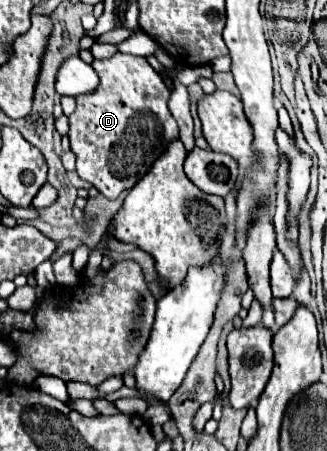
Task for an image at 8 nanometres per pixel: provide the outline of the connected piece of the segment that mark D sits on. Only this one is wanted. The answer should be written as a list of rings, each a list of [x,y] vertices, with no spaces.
[[[117,52],[91,66],[99,76],[99,86],[89,96],[77,98],[77,110],[69,116],[69,140],[77,156],[77,174],[113,200],[145,176],[179,130],[167,108],[171,92],[143,56]]]

